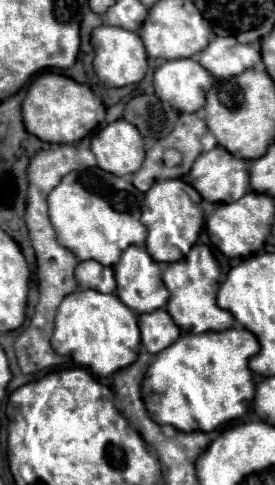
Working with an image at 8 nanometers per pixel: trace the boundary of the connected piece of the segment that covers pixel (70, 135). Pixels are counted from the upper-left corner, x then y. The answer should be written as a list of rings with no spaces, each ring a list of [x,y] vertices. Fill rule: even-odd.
[[[43,72],[33,80],[23,100],[23,122],[27,132],[35,134],[43,142],[53,144],[73,144],[83,140],[99,122],[105,120],[105,106],[93,94],[87,84],[79,84],[73,78]]]

